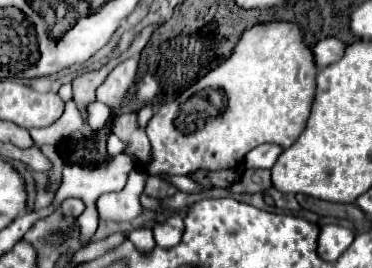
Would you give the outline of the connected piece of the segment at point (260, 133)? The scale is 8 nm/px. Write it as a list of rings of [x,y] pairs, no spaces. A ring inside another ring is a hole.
[[[261,23],[247,29],[235,49],[223,65],[201,77],[195,85],[183,91],[173,103],[161,105],[155,117],[147,123],[147,137],[151,141],[151,163],[147,165],[149,175],[189,175],[197,169],[217,171],[227,167],[239,167],[247,151],[261,143],[277,143],[283,149],[291,147],[307,125],[309,109],[315,93],[317,67],[311,49],[303,43],[299,25],[295,23]]]

